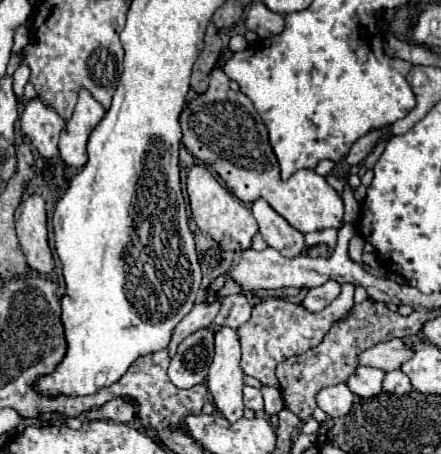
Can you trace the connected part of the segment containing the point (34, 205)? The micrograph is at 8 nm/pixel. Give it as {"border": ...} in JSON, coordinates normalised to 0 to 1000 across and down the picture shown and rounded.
{"border":[[[63,432],[36,463],[36,511],[63,586],[91,604],[122,595],[118,551],[109,542],[104,449],[95,432]]]}

